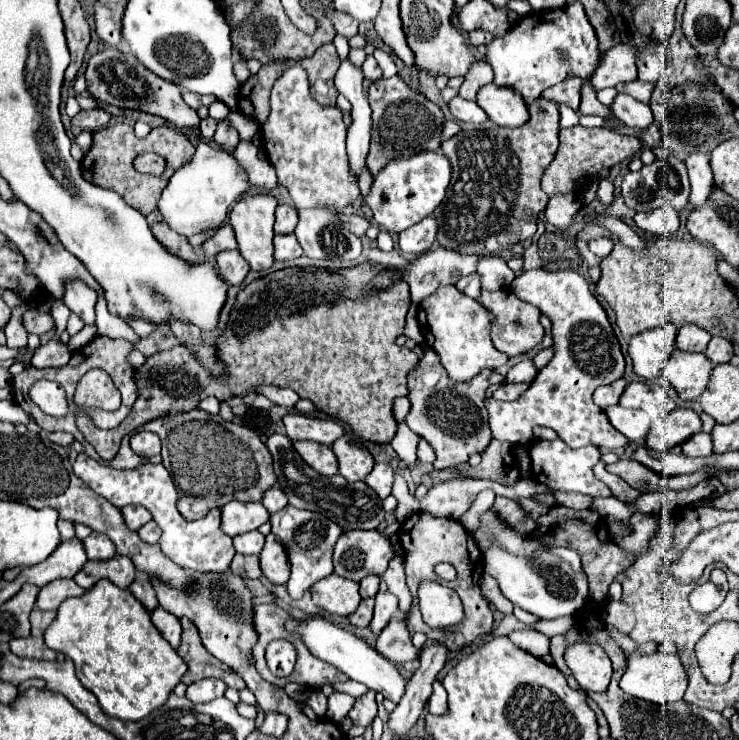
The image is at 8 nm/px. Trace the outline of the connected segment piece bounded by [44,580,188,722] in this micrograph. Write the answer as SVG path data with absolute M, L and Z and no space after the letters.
M100 580L82 596L64 600L64 604L58 608L54 622L46 628L44 638L48 648L72 658L80 682L90 692L94 692L104 714L118 720L136 722L146 718L152 710L160 708L188 668L186 662L176 654L176 650L172 650L170 644L162 638L162 634L154 628L150 612L142 608L142 604L132 596L130 590L122 590L110 580Z

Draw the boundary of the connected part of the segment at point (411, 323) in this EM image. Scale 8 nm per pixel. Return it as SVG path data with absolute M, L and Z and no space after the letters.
M412 304L410 310L408 310L408 316L406 316L406 328L404 328L404 334L406 334L408 338L416 340L416 344L422 344L422 342L424 342L424 340L422 340L422 330L418 328L418 320L414 318L416 310L418 310L418 306Z

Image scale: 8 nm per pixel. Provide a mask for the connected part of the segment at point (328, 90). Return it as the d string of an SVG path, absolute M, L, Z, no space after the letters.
M332 44L320 46L312 58L300 62L302 68L308 72L310 80L310 94L316 102L324 106L336 106L336 88L334 88L334 74L338 70L338 56Z

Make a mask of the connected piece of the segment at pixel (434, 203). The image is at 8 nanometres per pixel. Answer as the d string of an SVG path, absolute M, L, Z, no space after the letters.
M418 152L410 158L390 160L390 164L386 164L386 168L382 168L378 176L374 176L374 184L364 198L366 206L374 214L372 220L378 224L380 230L394 234L414 226L440 206L450 184L450 174L450 162L440 152Z

